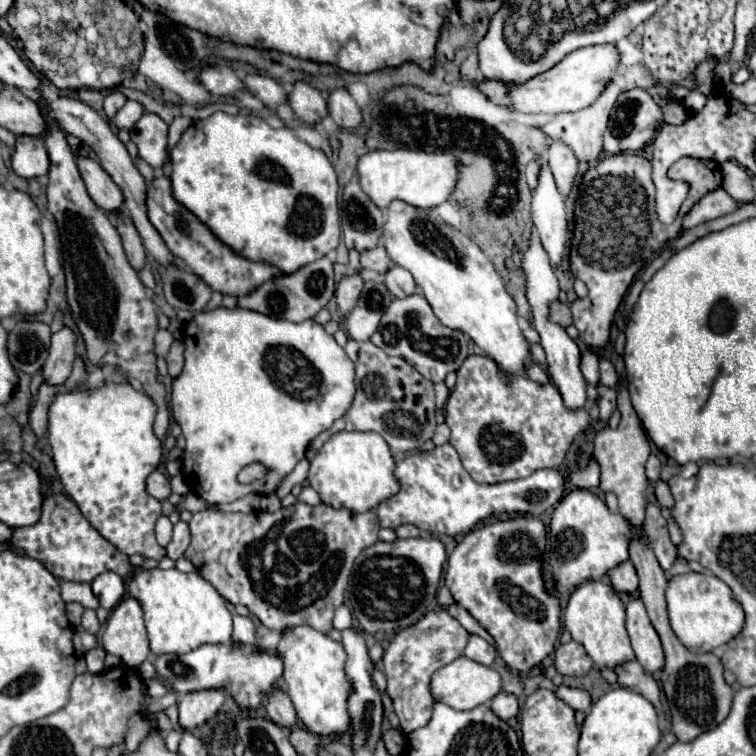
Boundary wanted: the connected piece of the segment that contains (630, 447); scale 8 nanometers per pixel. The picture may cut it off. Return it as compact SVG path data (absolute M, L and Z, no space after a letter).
M618 392L618 410L622 412L622 422L618 428L602 428L596 432L592 456L596 458L596 462L600 462L600 488L604 492L614 492L620 502L620 514L628 520L630 526L642 530L648 504L648 478L644 474L644 464L650 456L650 444L644 428L640 426L640 418L636 418L636 410L632 410L628 398L620 398L622 394L626 392Z

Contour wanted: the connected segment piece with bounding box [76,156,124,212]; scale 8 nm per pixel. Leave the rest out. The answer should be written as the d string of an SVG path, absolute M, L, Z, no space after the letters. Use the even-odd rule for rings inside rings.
M76 158L76 166L80 170L80 176L86 184L86 190L90 194L90 198L96 202L96 206L114 212L122 206L122 192L120 188L112 182L112 178L104 172L104 168L90 158Z

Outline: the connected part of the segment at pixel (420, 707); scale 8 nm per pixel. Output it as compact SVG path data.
M432 610L428 612L420 622L400 630L390 646L384 652L382 664L384 674L388 680L388 694L392 696L394 710L400 718L402 732L408 734L420 726L424 726L432 716L432 692L430 692L430 680L436 670L450 664L458 656L462 656L462 650L466 646L468 632L460 626L458 620L454 620L448 610Z

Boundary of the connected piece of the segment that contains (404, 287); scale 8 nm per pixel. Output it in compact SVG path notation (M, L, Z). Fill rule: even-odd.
M392 266L392 270L388 270L388 274L384 274L384 286L396 298L406 298L416 292L416 284L414 284L412 274L402 266Z

